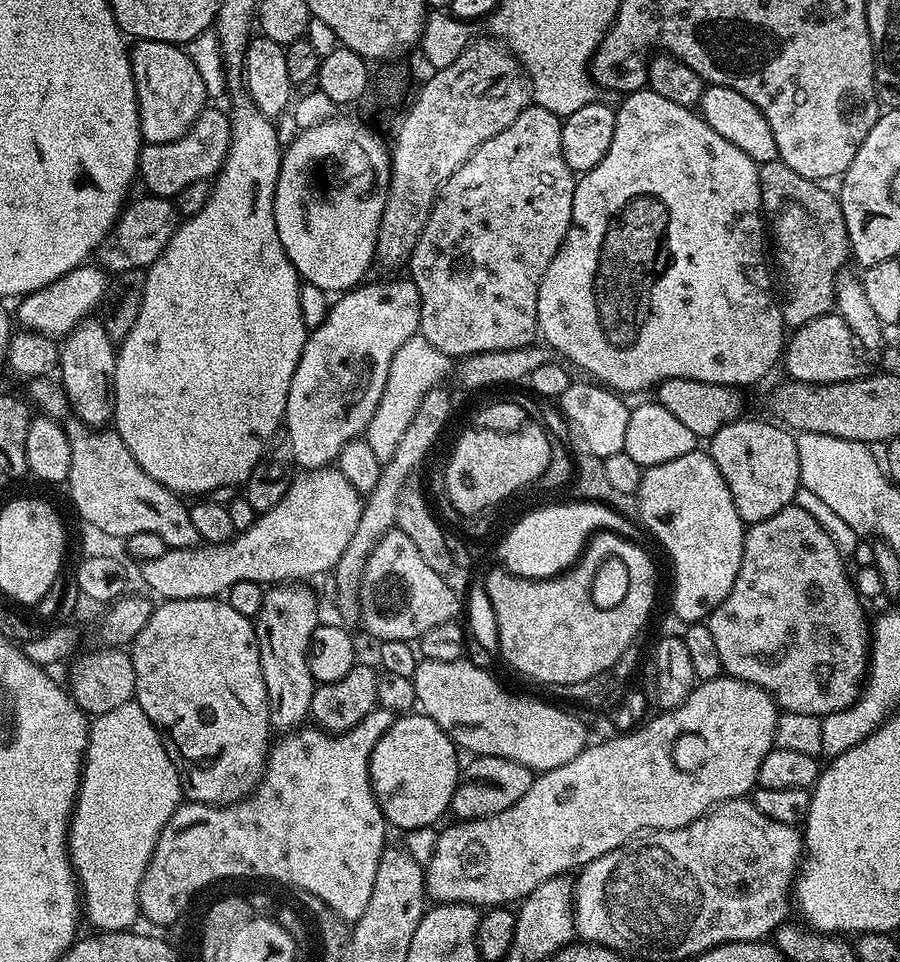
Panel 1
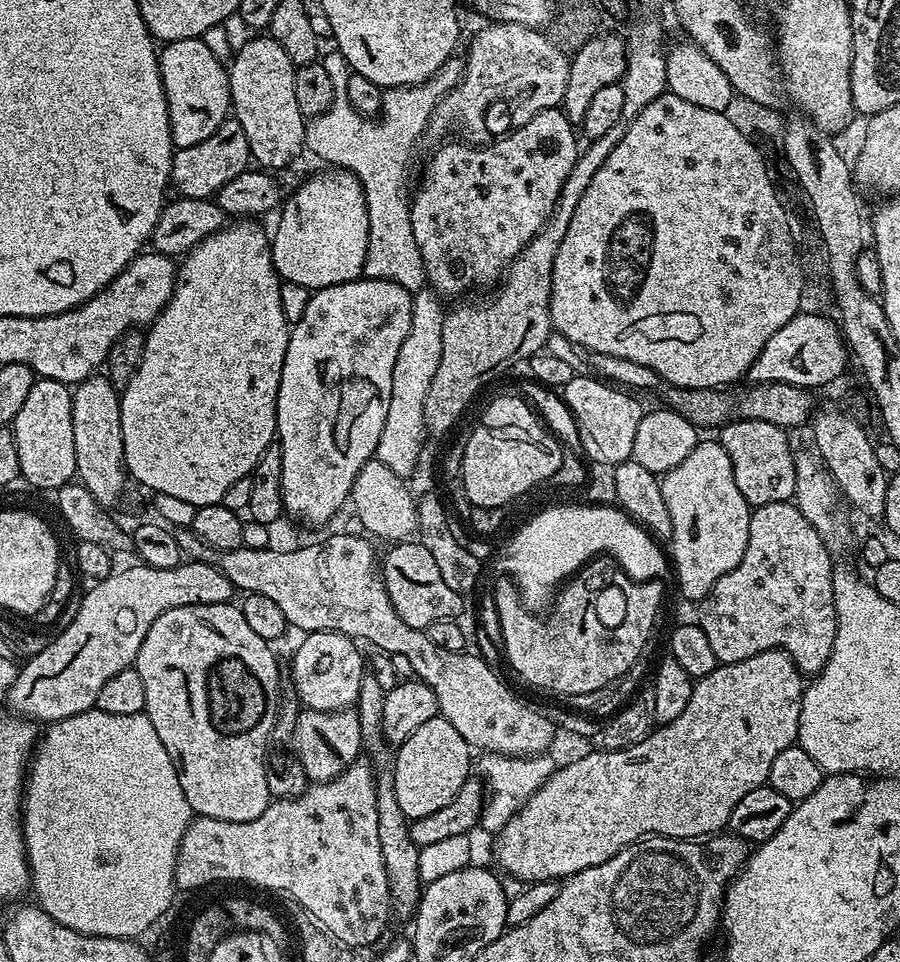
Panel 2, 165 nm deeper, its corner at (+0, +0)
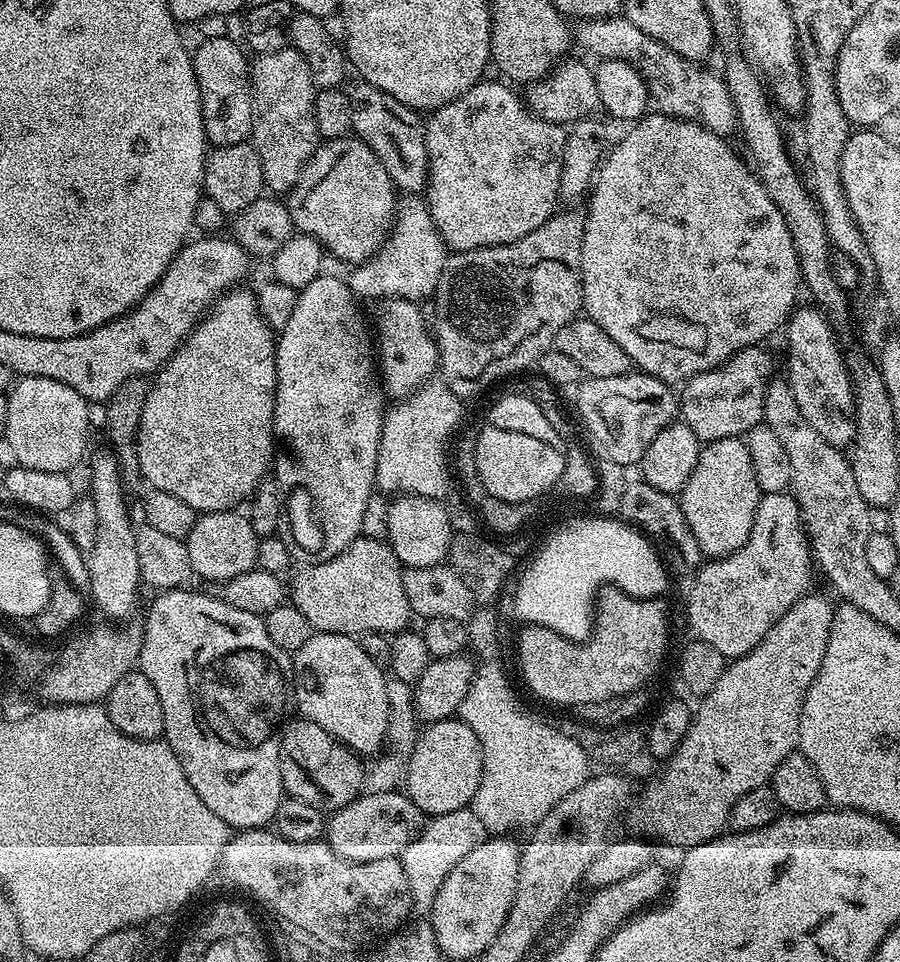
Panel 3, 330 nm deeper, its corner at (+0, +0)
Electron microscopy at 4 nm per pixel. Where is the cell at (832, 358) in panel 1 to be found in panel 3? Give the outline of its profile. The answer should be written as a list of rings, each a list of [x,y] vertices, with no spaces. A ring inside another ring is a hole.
[[[760,346],[743,348],[736,352],[724,364],[719,364],[714,370],[706,370],[694,378],[685,380],[678,392],[678,416],[683,424],[690,426],[694,434],[702,442],[721,440],[731,436],[743,437],[751,428],[761,427],[764,418],[764,389],[769,380],[773,379],[772,356]]]

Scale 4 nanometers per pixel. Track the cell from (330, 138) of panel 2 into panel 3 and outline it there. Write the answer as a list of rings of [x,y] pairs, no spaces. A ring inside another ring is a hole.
[[[418,196],[404,199],[397,207],[396,221],[383,247],[371,259],[357,265],[351,271],[351,276],[347,277],[349,291],[359,299],[381,300],[398,296],[404,300],[422,302],[424,298],[429,299],[435,295],[448,250],[440,232],[434,226],[427,203]]]

